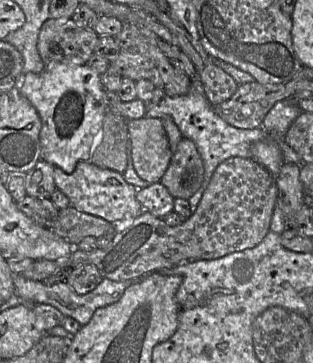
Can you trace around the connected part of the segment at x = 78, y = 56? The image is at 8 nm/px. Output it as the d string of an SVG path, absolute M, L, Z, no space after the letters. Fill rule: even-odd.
M50 18L42 25L37 49L46 65L85 65L95 52L99 36L94 30L75 24L72 19Z

